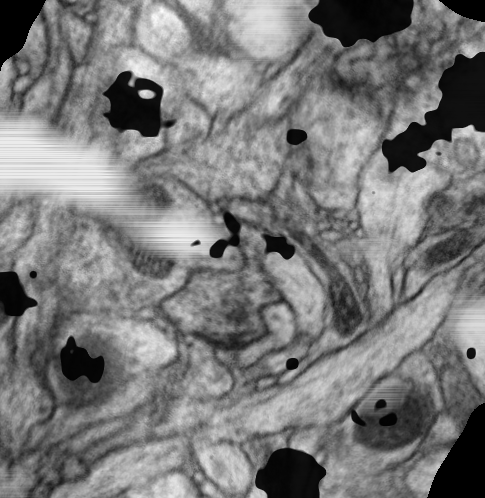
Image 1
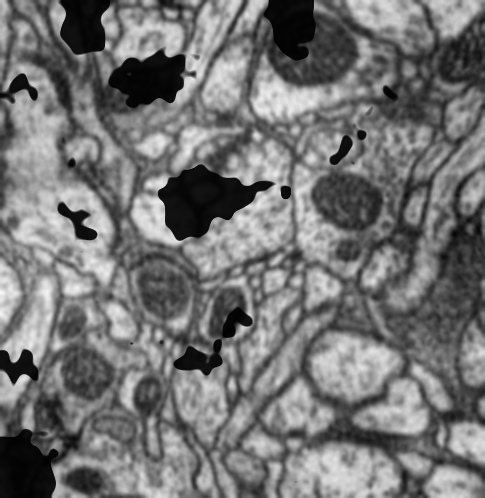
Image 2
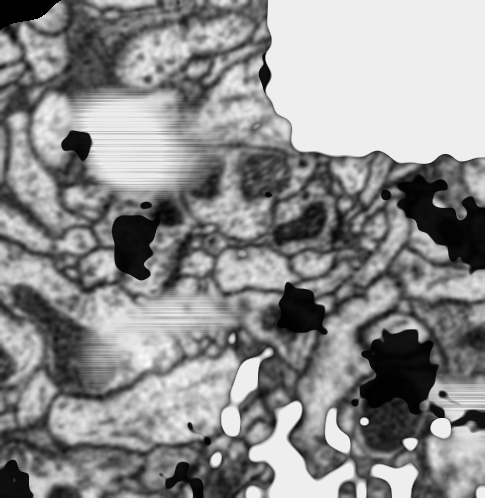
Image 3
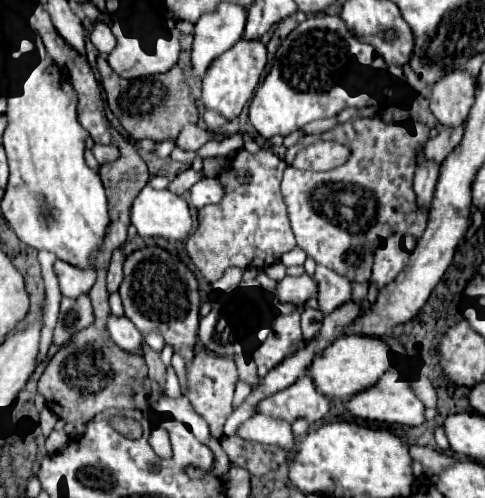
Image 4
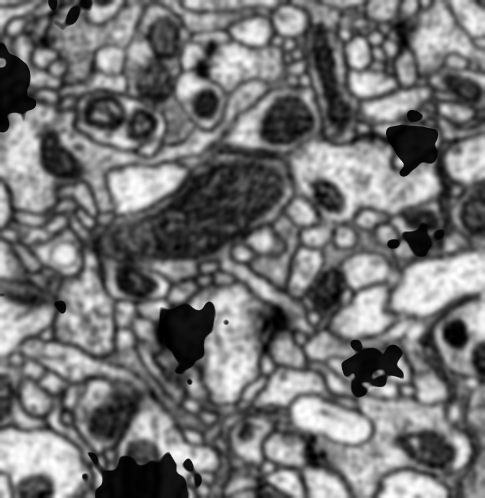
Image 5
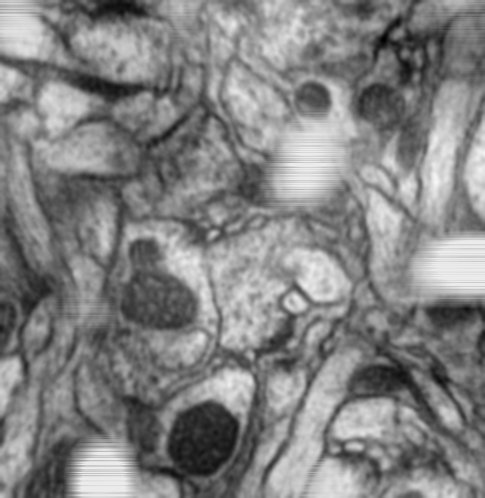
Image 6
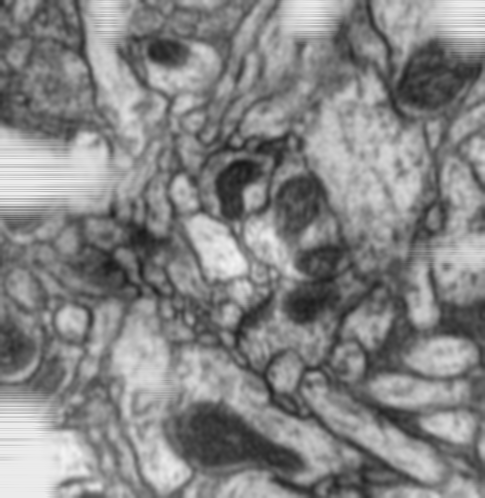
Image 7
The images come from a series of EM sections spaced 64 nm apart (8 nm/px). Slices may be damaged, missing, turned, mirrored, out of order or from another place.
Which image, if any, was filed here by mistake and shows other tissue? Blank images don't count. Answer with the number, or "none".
5

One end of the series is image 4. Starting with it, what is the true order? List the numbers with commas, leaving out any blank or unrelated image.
4, 2, 6, 1, 3, 7

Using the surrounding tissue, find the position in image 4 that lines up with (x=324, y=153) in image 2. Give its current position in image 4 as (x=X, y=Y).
(x=312, y=159)

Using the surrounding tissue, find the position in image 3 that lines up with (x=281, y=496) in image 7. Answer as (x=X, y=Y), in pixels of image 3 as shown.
(x=0, y=323)

